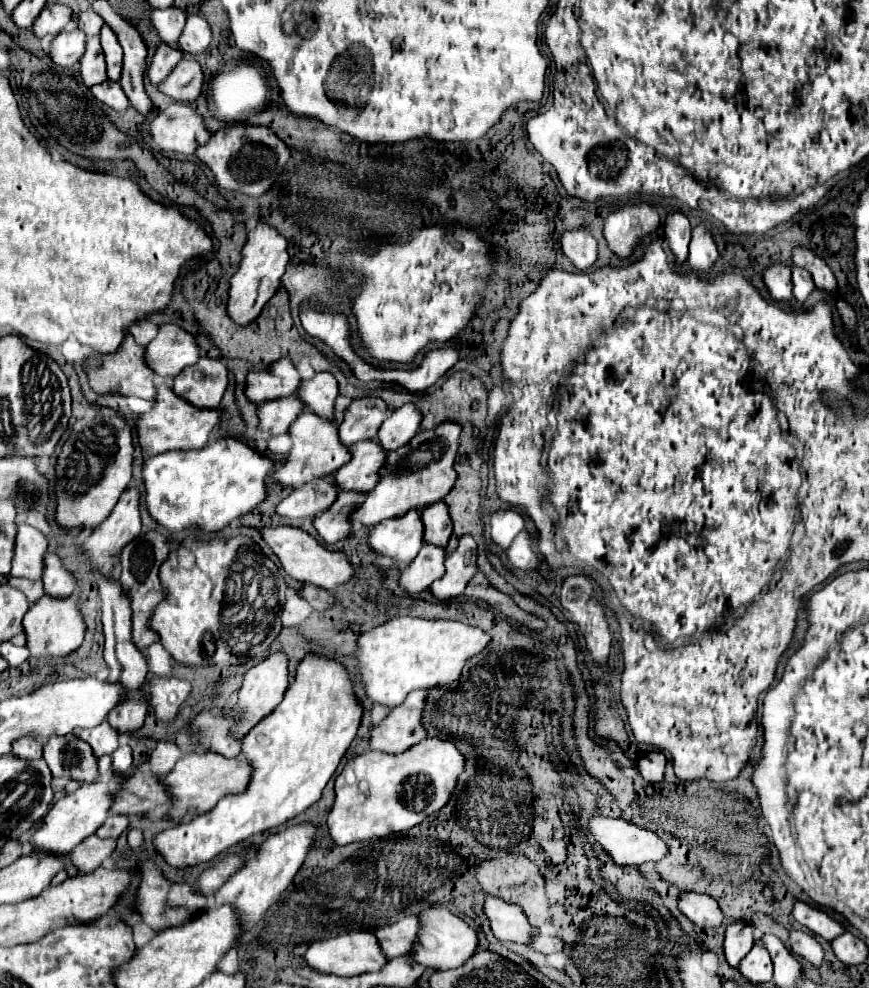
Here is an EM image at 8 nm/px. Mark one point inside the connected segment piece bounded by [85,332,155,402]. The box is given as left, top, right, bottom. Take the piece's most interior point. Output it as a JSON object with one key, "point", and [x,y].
{"point":[126,372]}

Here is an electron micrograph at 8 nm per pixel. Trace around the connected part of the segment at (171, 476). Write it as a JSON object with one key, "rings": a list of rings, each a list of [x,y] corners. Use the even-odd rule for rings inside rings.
{"rings":[[[221,438],[201,450],[165,452],[145,460],[145,502],[167,536],[185,528],[217,532],[267,498],[267,476],[271,476],[273,466],[275,460],[237,438]]]}

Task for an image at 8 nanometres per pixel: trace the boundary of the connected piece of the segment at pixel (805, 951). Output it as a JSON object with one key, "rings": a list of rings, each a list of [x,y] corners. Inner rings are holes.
{"rings":[[[791,930],[791,950],[793,954],[801,956],[801,960],[813,964],[813,966],[819,966],[823,962],[823,946],[815,940],[815,936],[811,936],[809,932],[803,932],[803,930]]]}

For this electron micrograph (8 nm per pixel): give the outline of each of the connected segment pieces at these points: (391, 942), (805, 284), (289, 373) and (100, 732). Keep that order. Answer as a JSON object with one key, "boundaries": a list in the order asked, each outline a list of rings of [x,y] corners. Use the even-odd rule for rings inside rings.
{"boundaries":[[[[405,916],[399,922],[385,926],[385,928],[375,928],[375,934],[379,938],[379,944],[385,952],[385,956],[395,958],[395,956],[403,956],[409,954],[411,944],[415,944],[415,936],[419,934],[419,916]]],[[[795,266],[793,268],[793,292],[795,292],[795,298],[799,302],[805,302],[811,296],[813,290],[815,290],[815,284],[811,280],[811,274],[807,270]]],[[[289,356],[279,358],[269,364],[267,370],[251,370],[247,376],[247,396],[253,402],[273,400],[281,396],[291,396],[299,390],[301,376],[297,366]]],[[[107,720],[103,724],[91,728],[91,730],[77,728],[75,734],[93,748],[93,752],[95,752],[97,758],[101,758],[103,754],[113,754],[117,750],[117,746],[119,746],[119,732],[115,732],[107,724]]]]}

